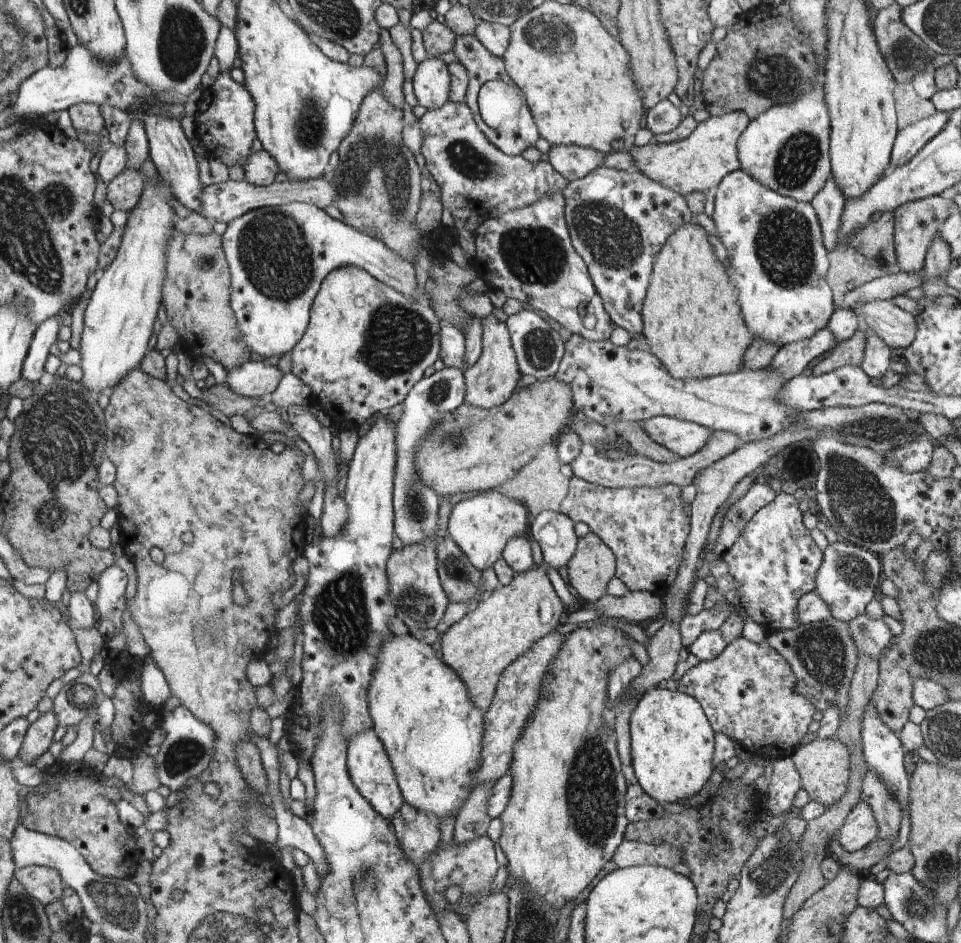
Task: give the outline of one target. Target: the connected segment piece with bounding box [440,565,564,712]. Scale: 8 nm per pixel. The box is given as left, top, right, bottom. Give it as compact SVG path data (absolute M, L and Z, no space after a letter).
M535 565L516 574L510 585L489 592L459 622L450 626L440 638L440 656L462 678L474 704L485 712L494 700L502 673L554 630L562 614L564 604L554 592L546 570Z

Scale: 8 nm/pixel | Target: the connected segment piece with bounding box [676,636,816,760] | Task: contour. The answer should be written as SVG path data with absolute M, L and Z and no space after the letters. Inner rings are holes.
M742 636L735 639L712 661L700 661L690 668L677 689L703 706L711 728L738 742L752 757L782 759L792 757L800 740L809 732L815 706L795 692L798 679L788 662L763 642L755 644Z

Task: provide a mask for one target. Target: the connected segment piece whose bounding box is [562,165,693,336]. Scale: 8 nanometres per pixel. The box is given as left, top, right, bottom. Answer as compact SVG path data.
M604 165L570 182L562 194L566 198L566 220L570 226L572 245L576 252L580 252L580 257L584 256L584 260L588 260L587 268L592 268L591 280L596 280L595 288L600 288L599 296L604 296L603 305L612 322L626 329L631 336L642 335L641 311L653 265L668 238L692 220L693 215L686 206L686 200L674 189L667 188L637 170L617 170Z

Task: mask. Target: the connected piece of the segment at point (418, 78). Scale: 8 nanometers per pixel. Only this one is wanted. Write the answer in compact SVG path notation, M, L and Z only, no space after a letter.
M438 57L419 62L412 85L418 103L427 111L444 107L444 104L450 102L450 70Z

